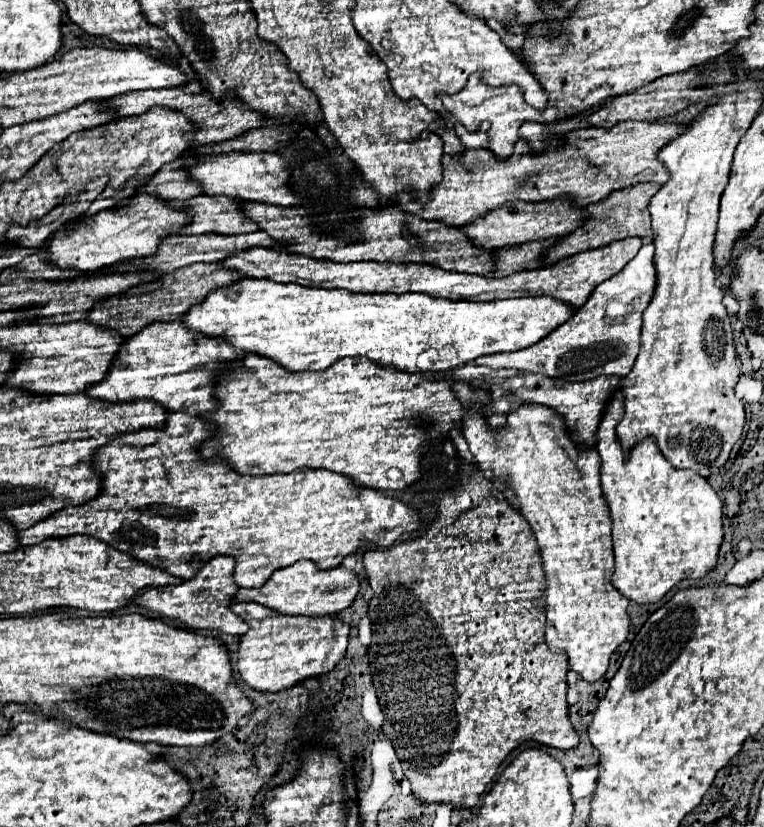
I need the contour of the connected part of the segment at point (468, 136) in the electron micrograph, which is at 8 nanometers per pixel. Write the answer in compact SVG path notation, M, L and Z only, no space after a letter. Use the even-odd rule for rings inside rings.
M482 125L480 131L476 131L476 133L468 133L466 129L456 129L456 131L458 131L458 137L462 139L462 143L464 143L466 147L476 147L476 149L480 149L480 147L486 147L486 145L488 145L486 129L488 129L488 125Z

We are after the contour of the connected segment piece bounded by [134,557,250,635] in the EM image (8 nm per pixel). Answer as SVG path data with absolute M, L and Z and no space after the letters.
M214 557L198 571L194 579L188 579L180 585L160 587L160 589L142 593L134 601L154 613L160 613L170 619L178 619L196 631L208 629L208 631L222 631L230 635L244 635L250 627L232 611L232 603L238 589L240 587L234 581L234 557Z

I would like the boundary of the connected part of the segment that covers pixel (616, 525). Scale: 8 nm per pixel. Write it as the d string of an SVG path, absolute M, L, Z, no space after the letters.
M622 389L612 395L610 405L598 427L598 453L602 457L602 491L610 507L612 517L612 541L616 569L612 583L630 601L638 605L660 601L676 583L682 579L700 579L712 571L718 563L718 551L724 539L722 527L722 501L718 493L708 485L708 481L694 471L678 471L666 461L658 451L654 439L644 439L638 443L628 457L622 461L622 447L616 437L616 423L622 415Z

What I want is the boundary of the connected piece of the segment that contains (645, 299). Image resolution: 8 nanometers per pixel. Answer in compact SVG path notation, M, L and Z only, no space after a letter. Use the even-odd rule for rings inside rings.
M646 243L620 273L600 283L586 301L586 305L576 309L572 319L568 319L548 337L516 353L482 355L476 361L480 365L488 365L494 369L512 367L526 373L544 373L566 381L586 381L598 375L626 377L640 349L642 313L652 301L654 289L656 289L654 243Z

